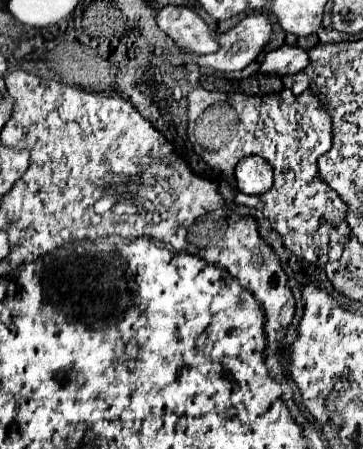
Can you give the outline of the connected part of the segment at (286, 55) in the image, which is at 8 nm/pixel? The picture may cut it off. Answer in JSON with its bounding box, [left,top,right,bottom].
[259,45,309,75]

